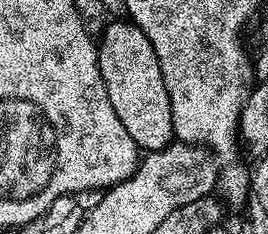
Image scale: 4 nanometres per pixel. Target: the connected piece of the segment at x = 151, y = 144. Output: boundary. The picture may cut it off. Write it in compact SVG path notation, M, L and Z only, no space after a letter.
M124 17L113 18L98 37L98 65L106 93L110 97L110 105L114 105L118 121L122 121L126 133L134 137L141 152L166 149L173 143L167 82L162 81L162 65L158 65L158 53L154 53L150 37L142 33L140 26Z

